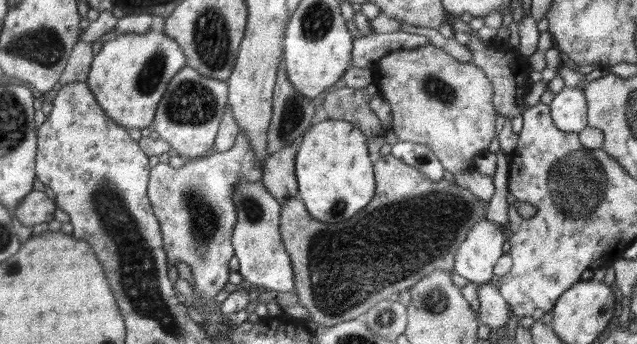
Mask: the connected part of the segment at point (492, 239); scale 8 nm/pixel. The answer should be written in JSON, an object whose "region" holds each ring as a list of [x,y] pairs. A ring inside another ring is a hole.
{"region":[[[487,218],[478,221],[474,227],[470,229],[470,233],[456,249],[456,257],[454,257],[454,269],[462,278],[466,278],[468,282],[482,286],[487,282],[495,281],[493,273],[494,266],[498,260],[507,252],[507,237],[504,228],[500,224],[494,224]]]}

